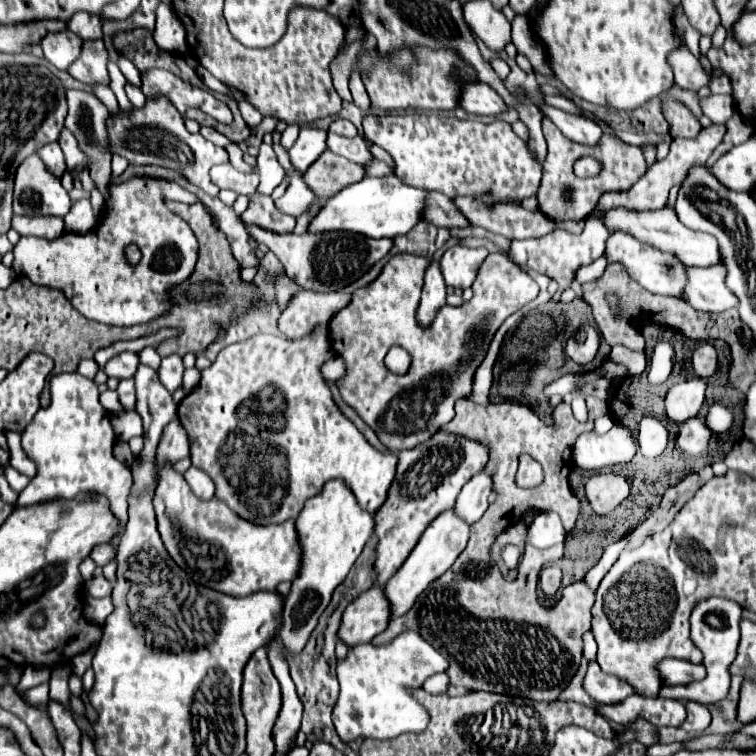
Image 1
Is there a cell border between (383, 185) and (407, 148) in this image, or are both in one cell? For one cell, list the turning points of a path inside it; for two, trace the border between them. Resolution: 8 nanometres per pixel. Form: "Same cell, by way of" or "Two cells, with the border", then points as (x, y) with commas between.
Two cells, with the border (394, 173), (404, 184), (427, 188), (432, 192)

